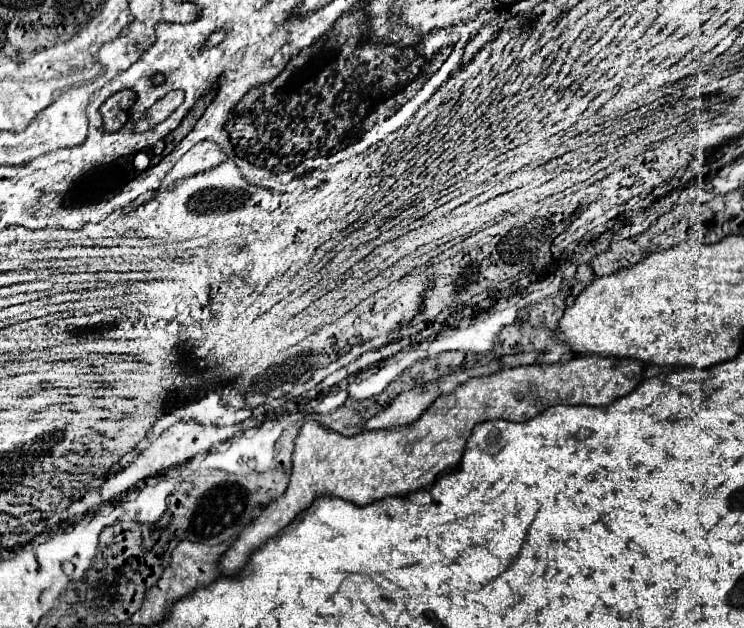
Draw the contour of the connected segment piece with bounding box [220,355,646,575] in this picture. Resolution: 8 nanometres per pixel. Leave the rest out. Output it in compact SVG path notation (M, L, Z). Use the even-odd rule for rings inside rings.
M580 355L552 365L500 369L486 377L468 379L450 395L440 395L420 419L406 427L362 431L354 437L344 437L322 427L318 421L308 421L296 437L288 489L282 497L266 505L262 515L242 531L238 541L224 553L220 571L224 575L240 571L250 557L248 553L290 525L318 495L342 497L354 505L368 505L386 495L408 495L418 489L428 489L440 471L444 473L444 469L454 469L460 463L462 449L476 423L488 419L528 421L558 403L604 407L634 391L642 381L644 367L642 361L626 357Z

